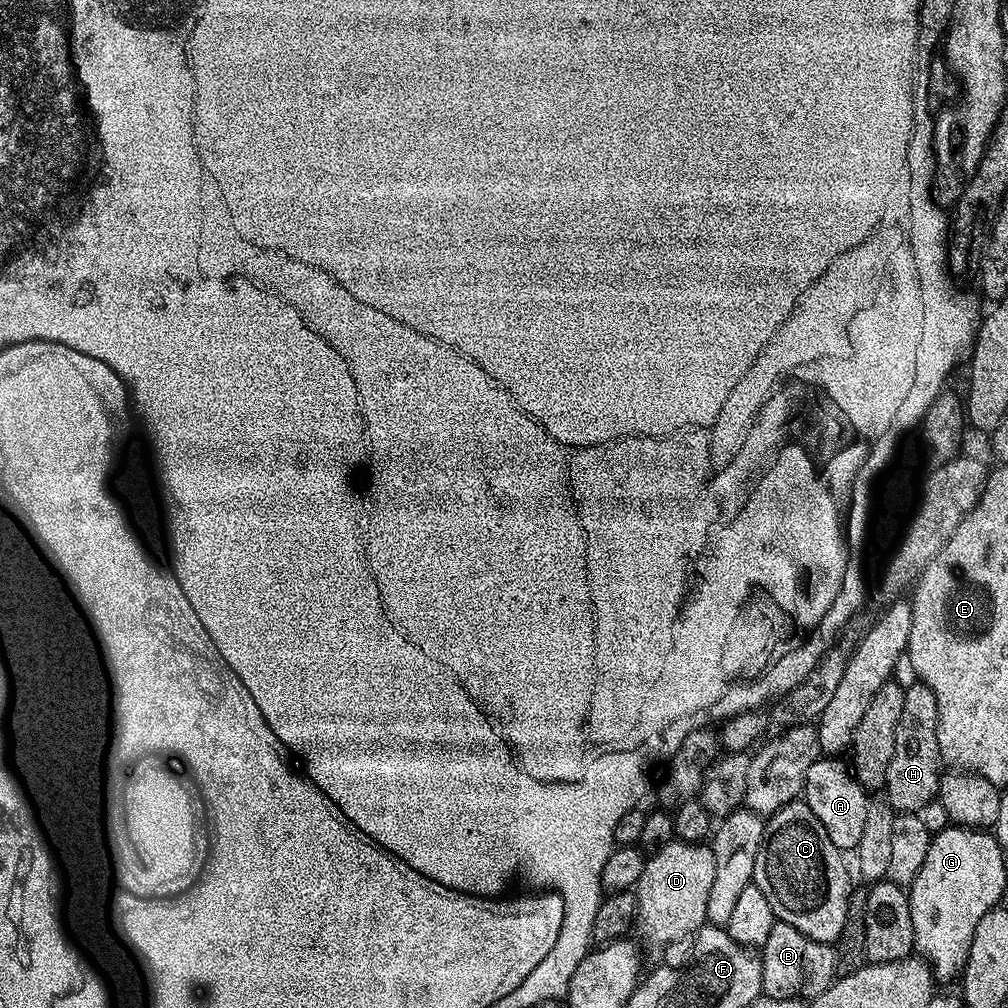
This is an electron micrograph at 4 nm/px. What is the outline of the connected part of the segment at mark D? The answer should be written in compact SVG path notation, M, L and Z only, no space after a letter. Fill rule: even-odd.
M673 838L644 861L636 887L636 924L648 940L680 940L705 927L706 902L714 882L714 854L707 843L687 844Z

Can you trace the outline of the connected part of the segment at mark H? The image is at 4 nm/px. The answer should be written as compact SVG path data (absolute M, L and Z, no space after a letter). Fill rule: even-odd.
M919 682L904 689L902 718L898 718L894 738L894 758L886 770L886 800L900 814L918 814L927 803L937 799L942 775L938 750L938 706L934 694Z

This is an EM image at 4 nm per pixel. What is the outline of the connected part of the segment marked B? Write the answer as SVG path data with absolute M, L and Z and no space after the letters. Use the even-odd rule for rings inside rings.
M777 922L759 949L758 955L762 966L763 995L770 998L811 1002L822 995L838 976L835 947L818 942L794 930L794 926L789 924Z

